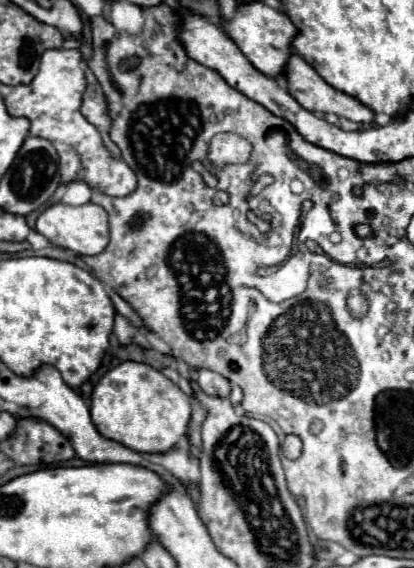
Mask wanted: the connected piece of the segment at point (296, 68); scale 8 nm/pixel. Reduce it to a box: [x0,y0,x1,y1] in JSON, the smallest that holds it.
[277,52,373,124]

